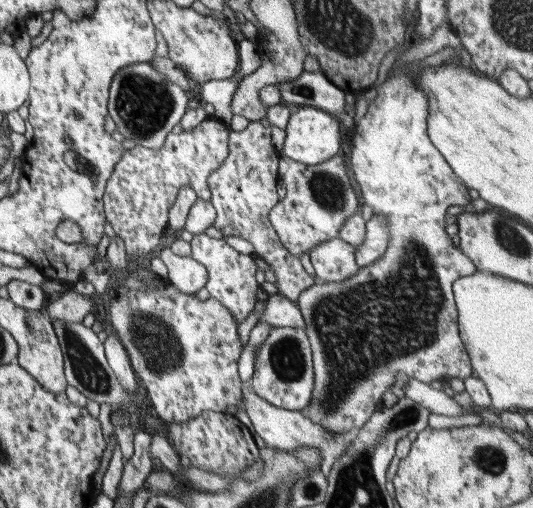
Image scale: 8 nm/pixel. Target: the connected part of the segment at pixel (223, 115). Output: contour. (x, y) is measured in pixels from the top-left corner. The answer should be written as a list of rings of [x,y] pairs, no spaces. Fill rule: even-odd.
[[[233,76],[226,80],[209,80],[202,83],[200,88],[201,98],[212,115],[210,118],[218,120],[224,126],[231,126],[231,118],[234,115],[231,109],[233,92],[237,89]]]

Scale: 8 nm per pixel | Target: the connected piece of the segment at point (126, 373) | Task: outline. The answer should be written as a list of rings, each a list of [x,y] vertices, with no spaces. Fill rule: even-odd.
[[[116,333],[109,334],[104,342],[105,355],[109,365],[120,381],[120,386],[134,396],[137,393],[138,381],[132,368],[127,350]]]

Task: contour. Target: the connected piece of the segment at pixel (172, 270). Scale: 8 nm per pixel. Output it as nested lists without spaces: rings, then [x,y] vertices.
[[[164,243],[157,253],[167,266],[169,272],[167,280],[180,292],[196,294],[206,286],[208,273],[203,264],[191,257],[180,257],[173,254],[168,245]]]

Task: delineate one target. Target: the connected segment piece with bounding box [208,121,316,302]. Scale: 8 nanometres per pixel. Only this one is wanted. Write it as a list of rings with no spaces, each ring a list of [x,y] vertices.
[[[250,121],[242,132],[231,130],[228,136],[228,157],[208,177],[210,202],[217,212],[213,226],[224,236],[248,240],[254,246],[254,256],[263,259],[275,273],[279,293],[297,302],[300,293],[312,286],[316,279],[306,272],[300,259],[284,248],[269,219],[269,212],[279,201],[276,184],[280,182],[278,151],[272,144],[273,133],[259,121]]]

